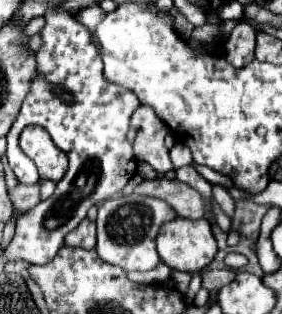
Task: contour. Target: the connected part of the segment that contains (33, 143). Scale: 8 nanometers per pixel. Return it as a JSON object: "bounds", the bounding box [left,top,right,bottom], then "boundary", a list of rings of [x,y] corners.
{"bounds":[21,127,67,183],"boundary":[[[27,127],[21,133],[21,143],[23,143],[23,151],[37,165],[41,179],[49,179],[57,183],[61,175],[67,171],[67,155],[63,155],[63,151],[53,147],[43,127]]]}

